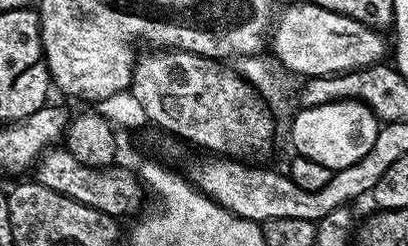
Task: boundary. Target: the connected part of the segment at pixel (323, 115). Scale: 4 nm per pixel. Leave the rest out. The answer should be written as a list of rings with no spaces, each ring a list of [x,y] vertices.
[[[336,100],[323,106],[301,108],[298,113],[289,128],[293,148],[303,159],[321,168],[336,170],[351,166],[375,146],[379,121],[362,100]]]

